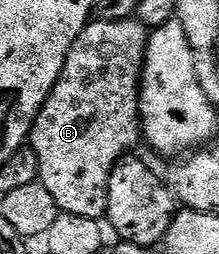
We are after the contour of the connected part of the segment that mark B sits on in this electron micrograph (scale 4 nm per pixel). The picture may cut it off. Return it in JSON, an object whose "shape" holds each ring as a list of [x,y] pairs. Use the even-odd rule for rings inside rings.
{"shape":[[[137,18],[119,22],[94,19],[86,24],[65,55],[65,63],[56,73],[56,83],[45,105],[36,109],[32,117],[27,144],[38,158],[39,182],[50,192],[51,198],[55,198],[61,212],[101,220],[106,215],[108,182],[113,168],[122,156],[130,155],[137,140],[139,144],[142,139],[141,73],[145,67],[145,48],[150,33],[145,32],[139,21]]]}

